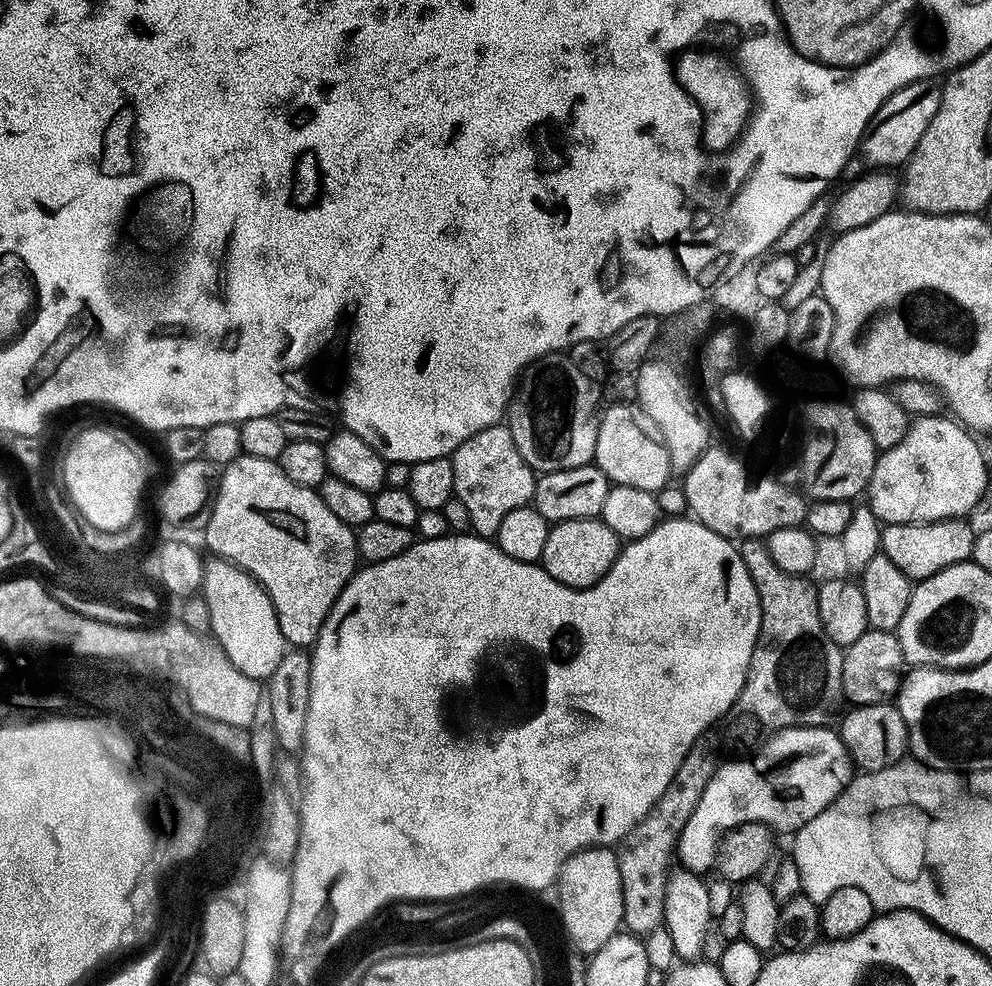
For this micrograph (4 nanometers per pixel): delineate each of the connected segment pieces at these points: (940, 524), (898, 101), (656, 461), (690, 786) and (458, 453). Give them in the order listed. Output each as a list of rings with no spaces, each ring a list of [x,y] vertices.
[[[964,518],[939,520],[929,524],[884,524],[880,530],[880,552],[912,582],[919,582],[946,570],[946,566],[963,564],[972,555],[976,532]]]
[[[935,79],[915,80],[882,102],[858,145],[859,151],[864,151],[865,162],[872,164],[868,166],[876,170],[896,170],[908,163],[918,142],[922,142],[922,134],[926,134],[926,126],[930,126],[934,114],[938,114],[942,102],[940,90],[941,85]]]
[[[634,402],[613,403],[597,423],[595,464],[602,469],[611,483],[633,486],[647,492],[659,492],[667,487],[672,467],[669,452],[652,433],[654,422]]]
[[[708,734],[702,735],[696,739],[694,746],[690,746],[670,786],[666,786],[662,798],[654,802],[646,818],[628,836],[623,845],[624,852],[619,853],[624,915],[622,924],[627,931],[641,938],[647,937],[647,932],[660,928],[664,923],[667,880],[678,852],[680,835],[682,830],[686,830],[686,822],[690,822],[690,814],[694,814],[702,798],[702,790],[706,790],[710,778],[716,773],[716,744],[710,737]]]
[[[503,423],[492,424],[486,430],[475,432],[456,447],[450,459],[454,466],[454,495],[466,505],[472,523],[471,531],[485,538],[495,537],[502,518],[510,510],[532,504],[536,489],[537,473],[518,454],[514,446],[512,428]]]

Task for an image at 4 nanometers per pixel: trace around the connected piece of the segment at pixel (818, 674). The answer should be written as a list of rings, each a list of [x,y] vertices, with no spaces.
[[[744,538],[739,541],[738,551],[742,562],[746,566],[746,570],[750,574],[750,578],[754,582],[754,586],[760,595],[760,633],[756,639],[754,646],[754,654],[750,658],[750,666],[748,667],[748,677],[742,686],[742,690],[738,694],[738,698],[732,703],[732,708],[725,714],[722,727],[724,727],[724,740],[732,748],[752,748],[763,745],[769,736],[782,731],[784,728],[818,728],[829,723],[828,719],[836,712],[836,707],[842,704],[844,700],[844,687],[842,686],[842,662],[844,654],[842,649],[835,644],[820,624],[818,618],[818,604],[816,602],[816,588],[808,585],[809,582],[805,577],[795,576],[794,574],[786,574],[784,570],[778,570],[774,566],[770,554],[768,553],[767,543],[760,538]]]

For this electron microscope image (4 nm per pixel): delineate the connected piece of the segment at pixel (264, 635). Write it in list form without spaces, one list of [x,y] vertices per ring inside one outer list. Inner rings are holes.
[[[208,558],[203,563],[202,595],[209,607],[211,635],[216,636],[217,642],[220,643],[219,651],[224,653],[242,674],[257,682],[267,682],[278,667],[278,662],[282,662],[286,651],[284,635],[282,630],[278,630],[278,618],[274,614],[270,598],[264,592],[264,587],[250,573],[242,571],[229,560]]]

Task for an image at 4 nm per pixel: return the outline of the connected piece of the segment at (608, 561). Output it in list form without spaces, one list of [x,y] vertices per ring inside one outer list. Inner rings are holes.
[[[567,520],[549,527],[546,546],[542,550],[539,563],[550,574],[550,578],[558,583],[571,588],[589,588],[608,573],[621,547],[620,537],[603,520]]]

